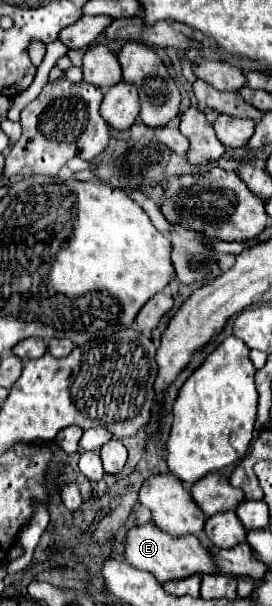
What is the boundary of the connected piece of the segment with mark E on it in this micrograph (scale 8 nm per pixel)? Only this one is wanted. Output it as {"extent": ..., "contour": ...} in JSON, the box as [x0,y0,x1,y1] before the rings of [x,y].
{"extent":[125,523,219,583],"contour":[[[155,523],[137,525],[127,531],[125,559],[133,567],[155,575],[155,579],[159,583],[187,579],[187,577],[199,575],[199,573],[217,573],[219,571],[215,557],[197,537],[187,535],[187,539],[173,539],[173,535],[165,535],[165,531],[161,531]]]}

